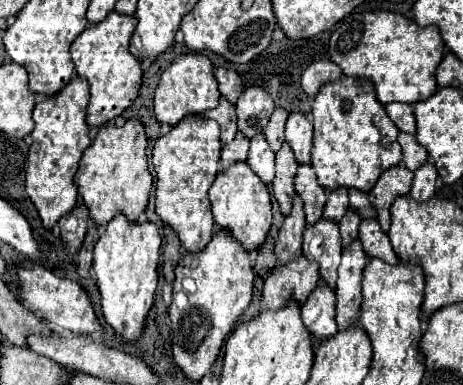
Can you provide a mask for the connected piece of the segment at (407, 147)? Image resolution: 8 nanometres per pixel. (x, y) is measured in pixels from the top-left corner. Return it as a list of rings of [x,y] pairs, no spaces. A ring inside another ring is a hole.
[[[399,132],[399,138],[397,142],[401,144],[403,148],[403,166],[409,168],[409,170],[417,170],[421,168],[421,164],[425,164],[429,160],[425,148],[415,140],[413,134],[405,134],[405,132]]]

